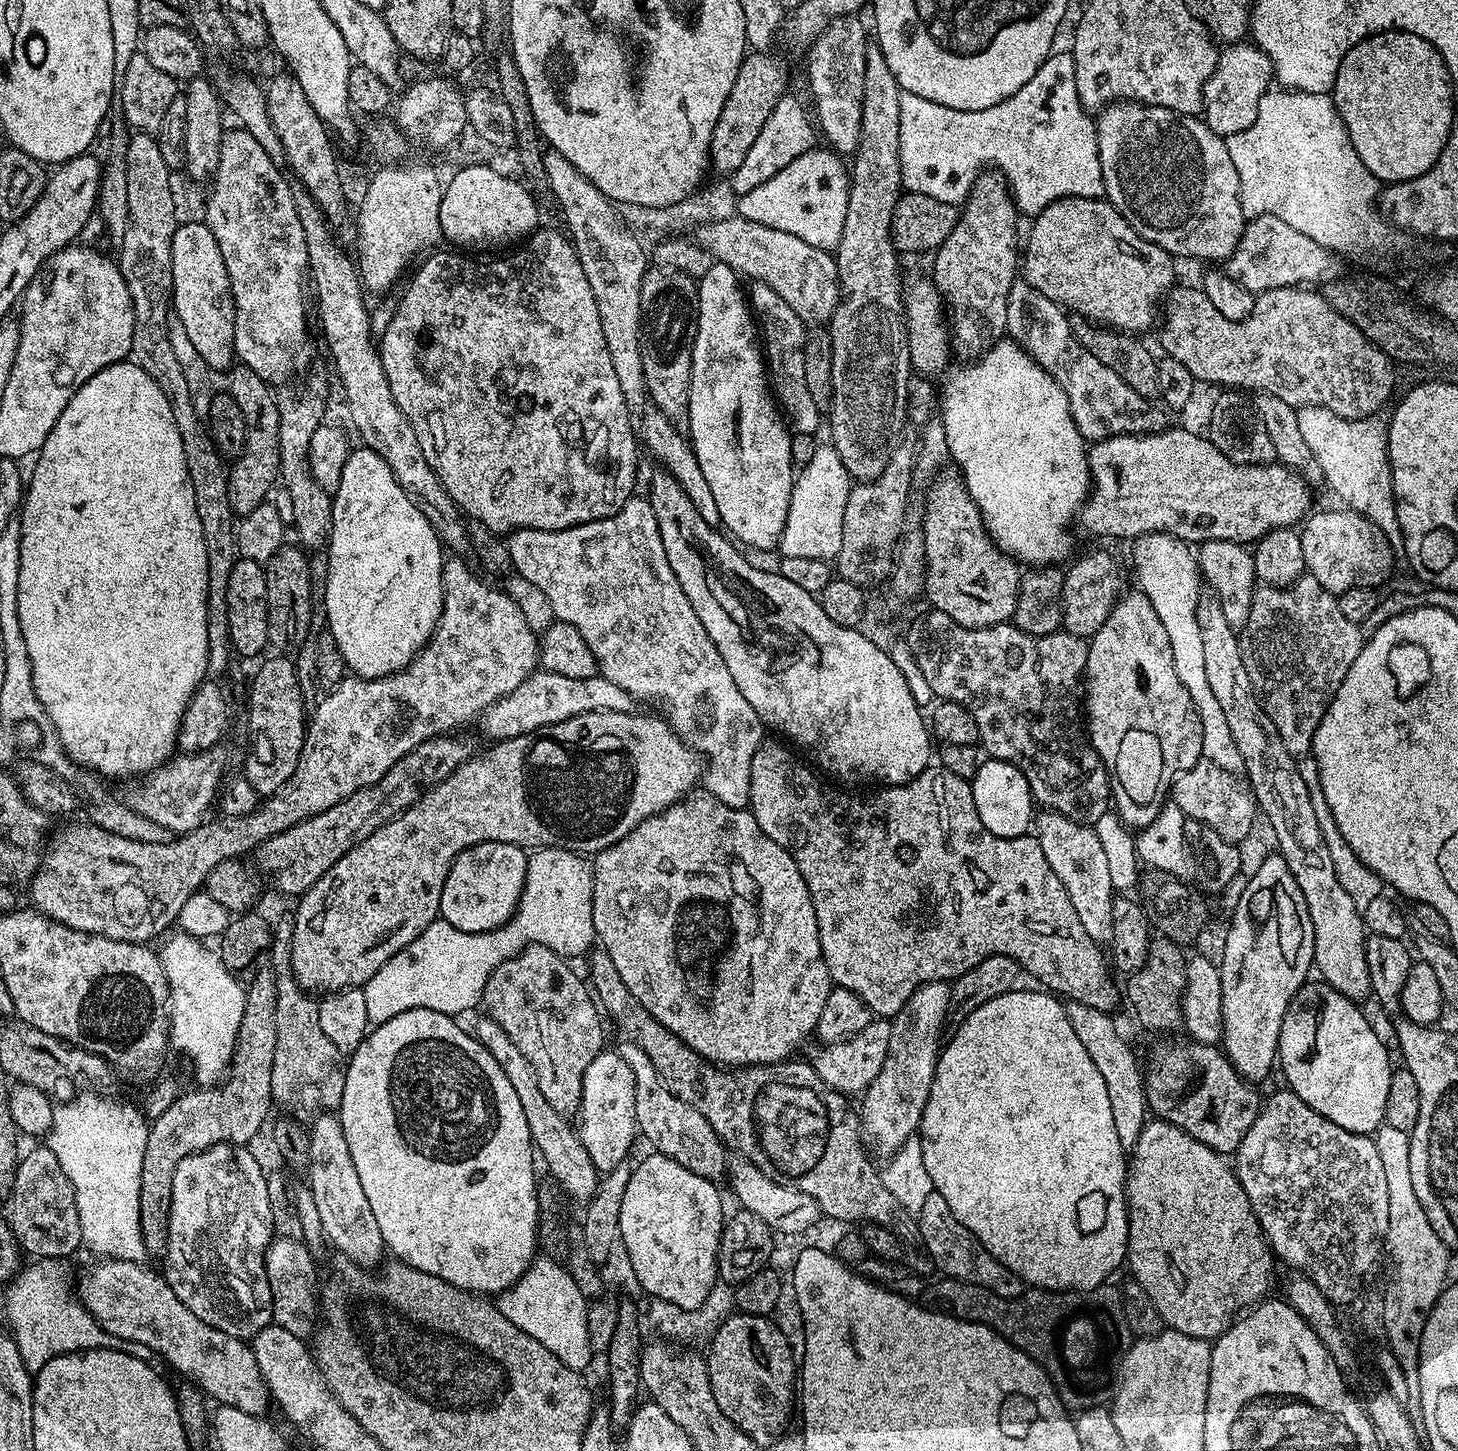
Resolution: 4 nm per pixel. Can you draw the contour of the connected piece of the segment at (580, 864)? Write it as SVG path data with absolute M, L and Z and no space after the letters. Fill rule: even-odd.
M542 848L533 851L528 857L527 882L524 884L524 893L515 916L503 928L478 934L463 932L447 924L444 919L437 918L414 943L396 954L374 978L363 985L369 1023L374 1026L386 1024L394 1017L412 1012L416 1008L434 1010L436 1013L453 1018L459 1017L459 1012L468 1012L479 1000L481 1003L485 999L488 980L494 969L517 956L519 952L523 952L531 944L546 946L565 958L580 955L583 957L596 940L592 909L593 894L592 866L581 853L571 852L565 848Z

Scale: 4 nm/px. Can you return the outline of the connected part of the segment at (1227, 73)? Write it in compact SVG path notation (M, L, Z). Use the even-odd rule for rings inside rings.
M1237 42L1227 45L1217 55L1214 74L1210 74L1204 87L1203 121L1214 134L1223 138L1247 130L1258 114L1262 98L1273 84L1272 62L1257 43Z

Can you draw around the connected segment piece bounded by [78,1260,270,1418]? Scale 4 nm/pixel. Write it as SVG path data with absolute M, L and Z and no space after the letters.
M128 1260L100 1262L100 1265L98 1265L97 1268L85 1278L84 1285L82 1285L81 1288L78 1288L78 1296L90 1315L96 1319L96 1323L100 1325L100 1329L103 1330L103 1332L109 1337L117 1336L120 1340L129 1340L132 1344L141 1344L142 1347L149 1348L152 1352L157 1352L162 1359L169 1360L169 1362L172 1363L182 1375L189 1376L189 1378L193 1380L189 1381L191 1381L191 1383L195 1385L199 1391L203 1392L205 1397L212 1399L213 1396L213 1398L216 1399L215 1403L217 1405L225 1404L226 1406L234 1406L246 1414L259 1418L265 1415L264 1411L268 1408L268 1402L270 1404L270 1393L268 1390L268 1384L265 1382L263 1374L260 1373L260 1367L256 1361L255 1351L253 1351L253 1349L249 1347L245 1341L234 1338L233 1336L222 1334L218 1330L211 1328L206 1322L202 1322L198 1318L198 1314L191 1312L191 1310L189 1310L183 1302L180 1301L178 1294L174 1294L174 1290L171 1286L169 1286L167 1279L165 1279L161 1273L159 1276L156 1272L147 1272L147 1270L144 1269L144 1266L141 1266L140 1264L131 1264Z

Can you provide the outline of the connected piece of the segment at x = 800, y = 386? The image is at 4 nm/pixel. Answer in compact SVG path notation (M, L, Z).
M753 283L751 287L752 292L750 288L748 300L762 339L770 391L795 431L816 434L820 428L820 420L822 424L822 410L814 402L814 398L810 398L810 390L806 390L804 365L806 325L798 318L798 314L794 314L794 310L790 310L790 306L786 306L783 298L778 298L778 294L770 290L770 286Z

